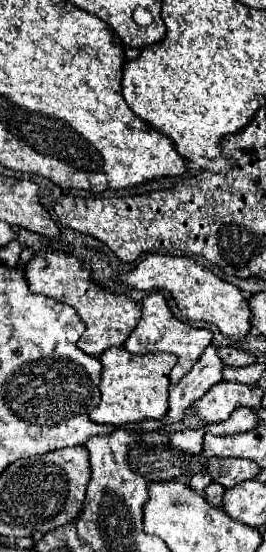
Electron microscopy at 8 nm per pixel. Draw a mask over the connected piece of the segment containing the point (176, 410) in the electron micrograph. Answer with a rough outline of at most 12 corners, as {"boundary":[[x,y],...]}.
{"boundary":[[210,345],[192,371],[170,385],[166,417],[122,425],[148,433],[182,421],[186,411],[222,379]]}

